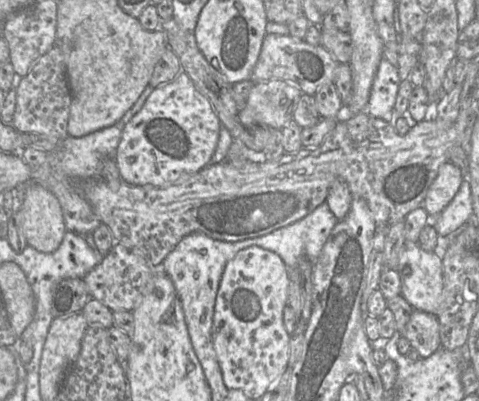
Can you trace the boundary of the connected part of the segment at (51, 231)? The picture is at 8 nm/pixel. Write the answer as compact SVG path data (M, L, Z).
M30 182L19 212L28 245L43 253L52 253L60 246L67 228L61 205L50 190Z

